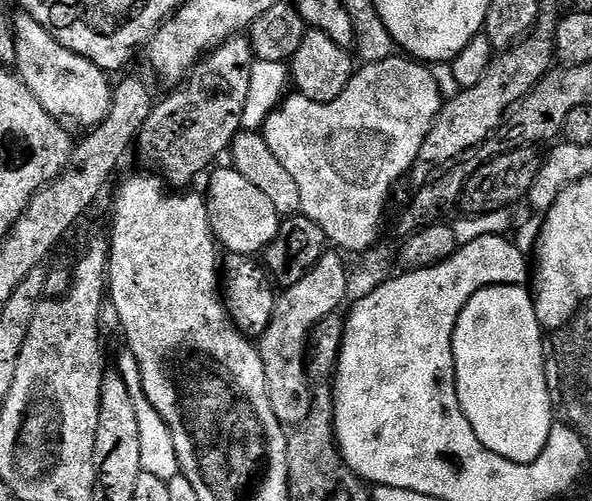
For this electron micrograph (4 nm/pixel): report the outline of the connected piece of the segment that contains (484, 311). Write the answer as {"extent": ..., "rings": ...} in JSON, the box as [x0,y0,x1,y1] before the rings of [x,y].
{"extent":[452,286,555,463],"rings":[[[486,286],[464,306],[452,338],[456,394],[479,442],[512,463],[533,463],[555,425],[545,364],[545,332],[525,286]]]}

